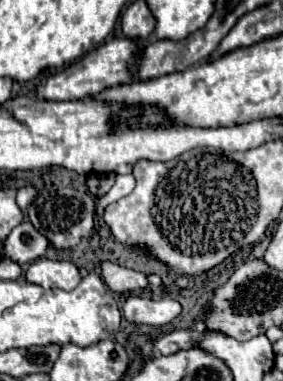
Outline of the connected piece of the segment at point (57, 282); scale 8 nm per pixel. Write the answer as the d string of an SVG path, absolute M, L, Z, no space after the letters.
M38 258L28 266L26 280L32 282L32 284L38 284L42 288L74 290L80 284L82 274L72 262Z

